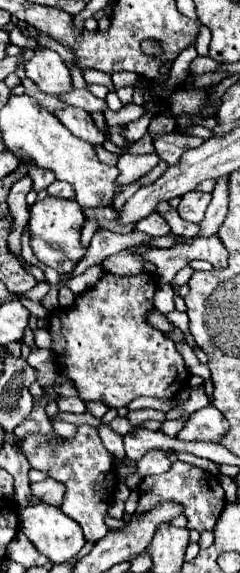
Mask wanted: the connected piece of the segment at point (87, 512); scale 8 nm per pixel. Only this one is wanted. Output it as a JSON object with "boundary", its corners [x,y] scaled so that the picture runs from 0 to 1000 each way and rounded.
{"boundary":[[[325,743],[317,761],[275,768],[267,778],[250,778],[250,785],[217,785],[200,778],[200,771],[183,771],[183,764],[100,764],[83,782],[100,785],[133,817],[192,820],[208,827],[208,834],[275,845],[283,862],[267,866],[250,890],[342,918],[350,939],[383,942],[383,946],[408,946],[417,939],[433,939],[450,928],[433,904],[442,904],[442,887],[450,887],[450,873],[458,873],[458,845],[467,845],[467,862],[475,862],[483,834],[475,834],[475,824],[458,824],[467,820],[458,789],[433,782],[400,747]]]}

